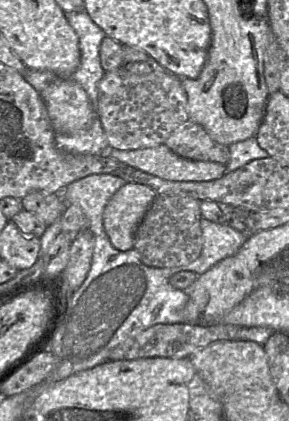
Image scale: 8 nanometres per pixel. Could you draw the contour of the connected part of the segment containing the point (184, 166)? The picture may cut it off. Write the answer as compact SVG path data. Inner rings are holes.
M164 144L127 151L108 146L100 156L112 157L167 181L212 181L220 179L225 173L225 165L223 164L183 158Z

